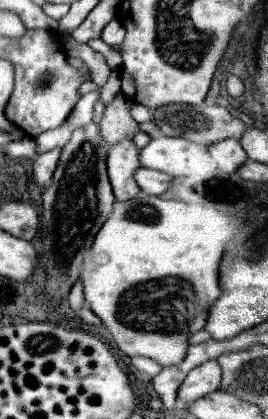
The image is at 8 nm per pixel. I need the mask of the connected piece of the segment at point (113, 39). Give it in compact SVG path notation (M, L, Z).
M111 20L105 28L103 28L103 32L101 32L101 38L109 44L109 46L119 46L121 44L121 40L125 38L125 28L117 22L117 20Z

